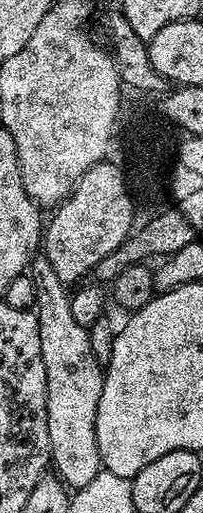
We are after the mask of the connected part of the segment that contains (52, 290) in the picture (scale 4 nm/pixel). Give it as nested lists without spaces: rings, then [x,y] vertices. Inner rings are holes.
[[[37,255],[30,260],[27,276],[35,287],[35,312],[39,323],[39,339],[47,387],[47,435],[51,465],[56,476],[60,477],[70,490],[76,491],[87,486],[87,483],[103,470],[97,442],[97,408],[99,395],[103,395],[105,370],[97,361],[94,351],[91,351],[88,328],[80,326],[71,313],[70,290],[65,290],[68,289],[66,282],[61,281],[59,275],[55,275],[55,267],[51,267],[45,256]]]

